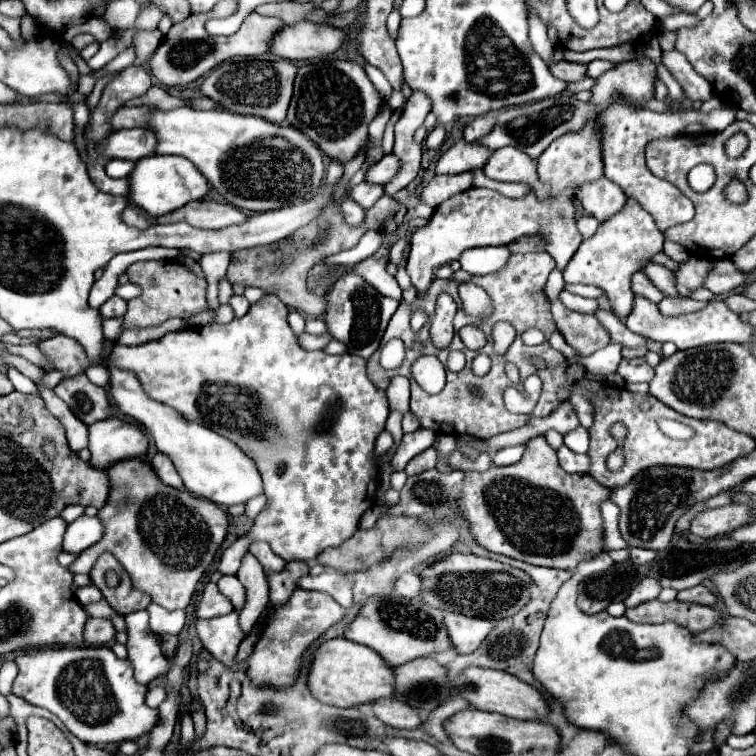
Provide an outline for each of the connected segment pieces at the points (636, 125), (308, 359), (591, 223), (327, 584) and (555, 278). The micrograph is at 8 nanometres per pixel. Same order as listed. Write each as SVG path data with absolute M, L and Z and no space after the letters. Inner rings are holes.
M610 105L604 113L600 113L594 121L594 133L598 133L600 149L602 149L602 163L604 163L604 175L622 187L622 191L636 199L656 221L658 229L664 233L668 227L686 223L694 217L694 205L688 197L684 197L672 183L662 181L654 177L644 161L644 147L648 141L658 137L670 137L684 133L684 127L688 123L702 123L706 131L722 131L734 121L734 113L730 109L716 109L708 115L702 115L698 111L680 111L680 113L654 113L648 109L634 109L630 105Z
M264 295L250 307L248 315L226 325L212 323L204 327L188 327L182 331L166 333L162 339L138 347L112 349L110 363L120 369L134 371L144 391L152 399L166 403L192 421L198 421L206 427L216 427L216 433L236 443L256 463L268 503L256 517L250 533L244 539L232 543L222 553L218 565L222 575L236 575L240 559L252 541L270 543L272 551L284 561L314 561L324 549L338 547L350 539L358 529L362 513L374 505L378 465L372 457L372 451L374 441L384 431L388 417L386 393L378 391L370 383L364 359L356 355L352 357L348 353L326 355L322 351L304 351L286 321L286 311L282 309L282 301L278 297ZM246 411L250 415L248 419L244 419ZM256 419L262 425L268 425L270 437L260 435L260 429L266 427L262 427ZM244 421L252 421L252 427L244 427ZM240 429L244 433L254 429L258 441L276 439L276 443L256 443L252 441L252 435L244 439Z
M584 215L582 219L578 219L578 231L580 231L580 235L586 239L586 237L592 237L594 235L594 231L596 231L596 227L598 227L598 221L594 219L594 217L590 217L590 215Z
M326 571L318 577L306 575L298 581L300 589L316 589L316 591L324 591L328 595L332 595L342 607L350 607L352 605L352 583L346 575L338 573L338 571Z
M555 268L549 275L548 281L545 286L545 293L549 300L552 302L559 297L559 294L564 287L564 279L562 271ZM558 270L558 271L555 271Z

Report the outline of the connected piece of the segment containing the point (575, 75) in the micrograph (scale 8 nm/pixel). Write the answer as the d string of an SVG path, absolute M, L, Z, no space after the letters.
M560 61L560 63L550 65L550 73L562 81L578 81L586 77L586 65L572 63L572 61Z

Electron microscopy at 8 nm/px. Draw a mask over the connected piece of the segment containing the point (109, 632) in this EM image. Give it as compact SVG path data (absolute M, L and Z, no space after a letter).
M90 617L84 625L84 641L88 645L108 645L114 641L116 629L108 619L94 619Z

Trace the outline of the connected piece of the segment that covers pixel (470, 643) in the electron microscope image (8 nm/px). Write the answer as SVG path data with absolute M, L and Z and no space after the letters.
M446 613L444 625L458 653L472 653L484 641L484 637L492 631L492 621L466 617L460 613Z

